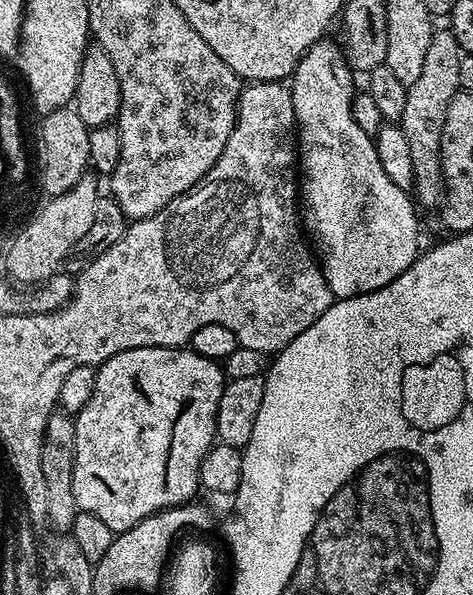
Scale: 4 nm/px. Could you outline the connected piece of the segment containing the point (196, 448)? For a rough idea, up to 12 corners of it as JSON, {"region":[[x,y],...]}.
{"region":[[122,350],[75,413],[74,498],[114,534],[201,491],[226,383]]}

